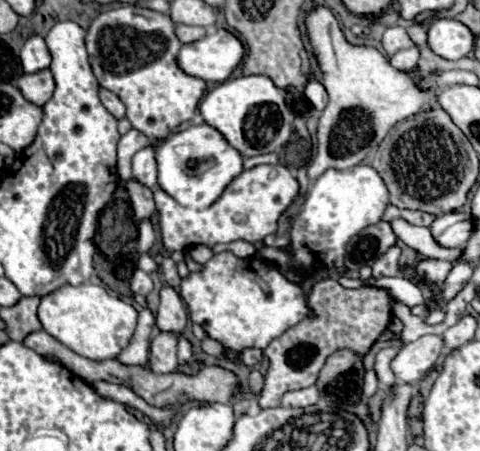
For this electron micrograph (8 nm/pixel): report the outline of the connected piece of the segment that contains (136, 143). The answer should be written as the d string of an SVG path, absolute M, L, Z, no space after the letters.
M131 129L129 133L125 133L121 139L119 139L119 161L117 161L117 167L119 167L119 177L123 179L123 183L129 183L131 181L131 157L141 151L143 147L149 145L149 139L137 131L137 129Z

